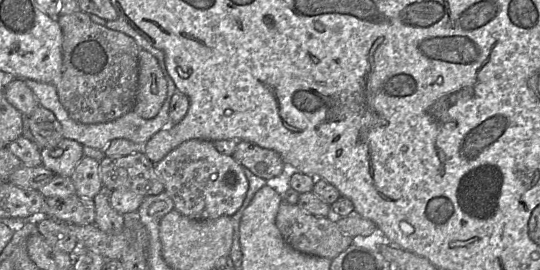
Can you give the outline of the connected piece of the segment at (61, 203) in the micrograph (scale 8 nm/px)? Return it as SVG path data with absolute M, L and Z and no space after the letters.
M77 196L47 197L45 214L64 224L88 225L95 223L94 200Z

